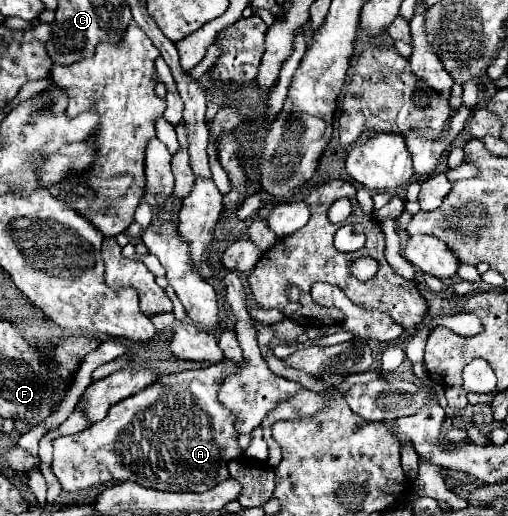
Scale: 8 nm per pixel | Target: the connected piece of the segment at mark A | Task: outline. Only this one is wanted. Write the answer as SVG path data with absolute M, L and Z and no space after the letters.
M223 361L195 371L163 375L159 379L161 383L151 385L151 389L143 389L143 393L135 393L135 397L125 397L119 405L111 405L103 421L93 423L81 433L55 439L51 469L61 487L65 491L77 491L107 481L135 481L159 491L205 491L225 481L229 477L227 463L241 457L241 449L237 445L239 433L235 433L233 427L235 417L217 401L217 393L223 379L237 371L239 367L235 363Z

